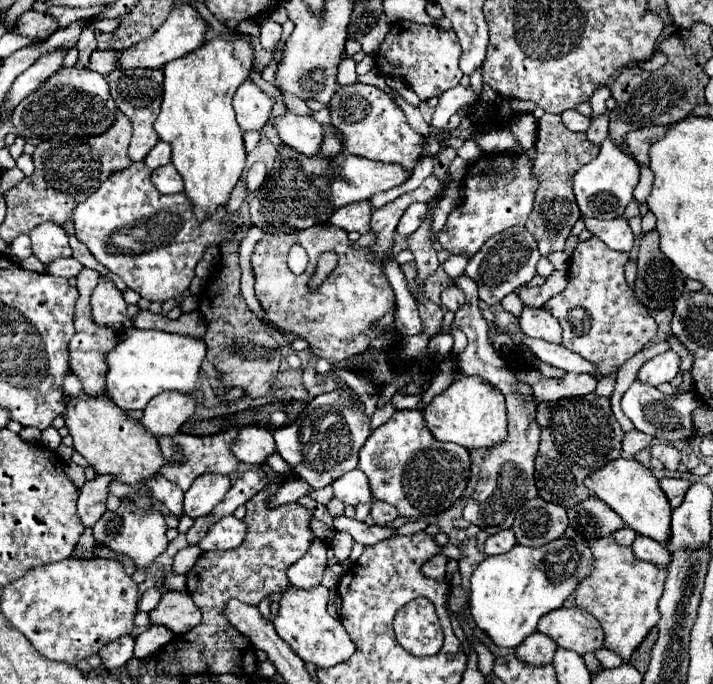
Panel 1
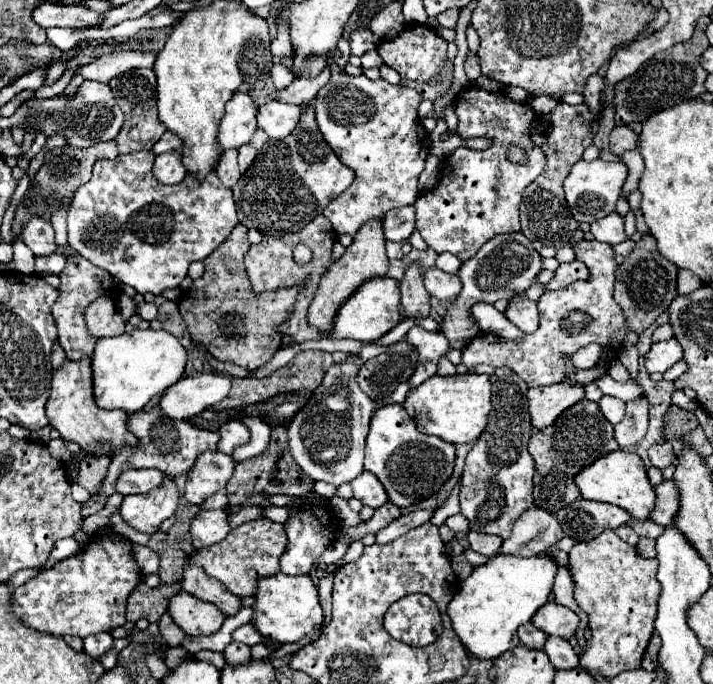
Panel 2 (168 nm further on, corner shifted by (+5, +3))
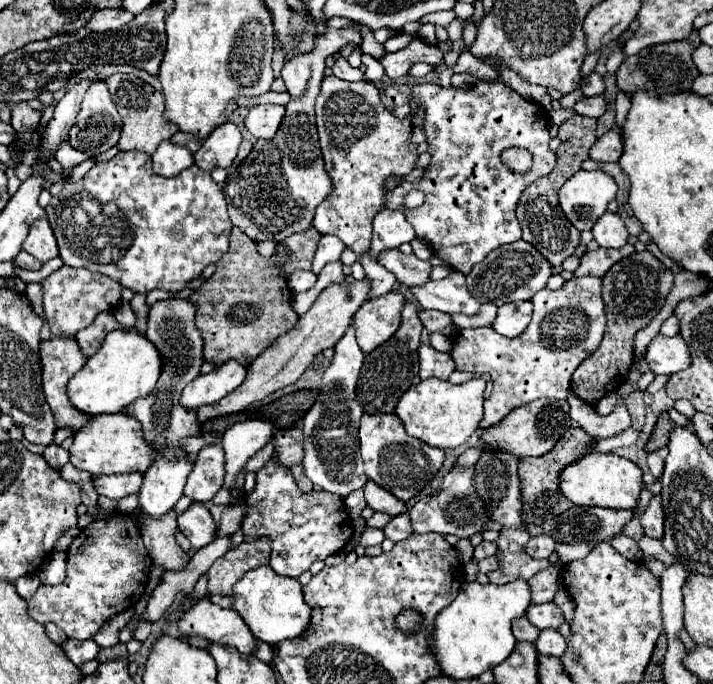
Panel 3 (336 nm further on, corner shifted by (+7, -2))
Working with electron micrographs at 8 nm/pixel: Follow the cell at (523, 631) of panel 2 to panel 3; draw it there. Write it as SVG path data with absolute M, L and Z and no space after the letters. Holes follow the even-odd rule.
M526 618L514 620L514 622L512 622L512 632L514 632L516 640L520 640L520 642L530 642L530 644L534 644L536 638L540 636L540 630L538 630L536 626L532 626Z

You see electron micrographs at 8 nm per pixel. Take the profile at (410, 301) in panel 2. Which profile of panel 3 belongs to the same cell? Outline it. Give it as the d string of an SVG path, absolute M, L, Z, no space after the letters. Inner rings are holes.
M412 300L406 302L402 310L402 324L396 330L396 334L366 356L360 378L358 378L358 386L356 386L356 396L364 412L368 414L394 412L400 396L414 384L414 378L418 376L418 344L420 344L420 334L424 328L418 312L420 310L416 302Z

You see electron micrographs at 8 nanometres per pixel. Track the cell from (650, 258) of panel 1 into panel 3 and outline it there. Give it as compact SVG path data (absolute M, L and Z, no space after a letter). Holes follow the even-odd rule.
M634 252L632 256L616 262L602 278L602 298L606 304L608 328L604 340L592 356L588 356L572 376L572 390L578 398L594 406L604 394L616 390L626 382L628 370L634 362L632 340L634 334L644 328L664 306L664 300L672 288L674 272L666 268L652 252Z

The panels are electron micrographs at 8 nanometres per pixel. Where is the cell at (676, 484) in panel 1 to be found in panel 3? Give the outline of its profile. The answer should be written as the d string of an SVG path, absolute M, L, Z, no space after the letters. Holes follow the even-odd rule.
M652 496L648 508L640 516L640 524L642 524L646 536L662 538L662 532L664 532L664 510L662 510L660 496Z

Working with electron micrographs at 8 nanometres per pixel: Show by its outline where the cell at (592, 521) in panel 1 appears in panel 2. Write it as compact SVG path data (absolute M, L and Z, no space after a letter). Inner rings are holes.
M576 499L572 505L564 507L556 513L562 523L562 531L566 537L580 541L590 541L598 537L604 529L616 529L626 525L632 515L610 503L592 503L586 499Z

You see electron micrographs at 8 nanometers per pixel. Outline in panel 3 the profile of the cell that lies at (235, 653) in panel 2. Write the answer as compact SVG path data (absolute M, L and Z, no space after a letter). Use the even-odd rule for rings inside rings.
M202 600L186 610L178 628L182 636L200 636L214 644L234 646L242 654L252 654L256 646L256 638L244 626L244 620L234 610L220 608L210 600Z

